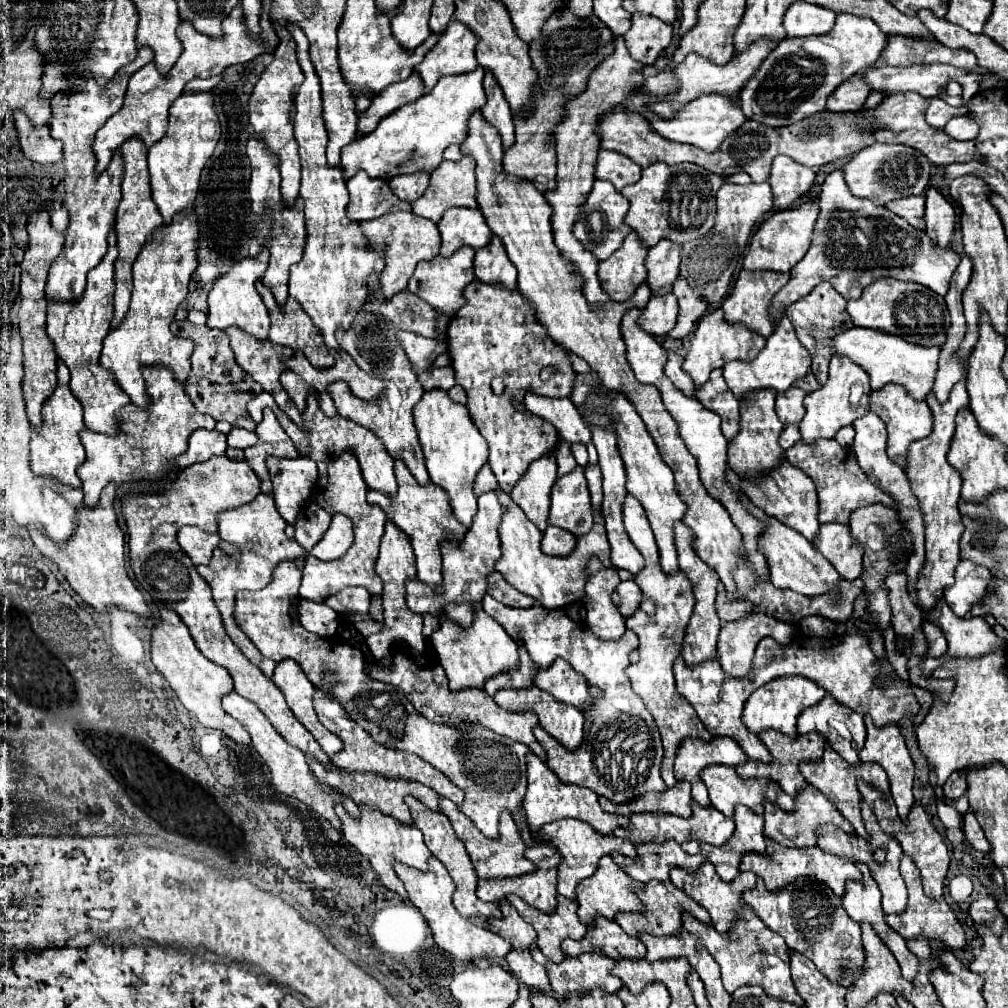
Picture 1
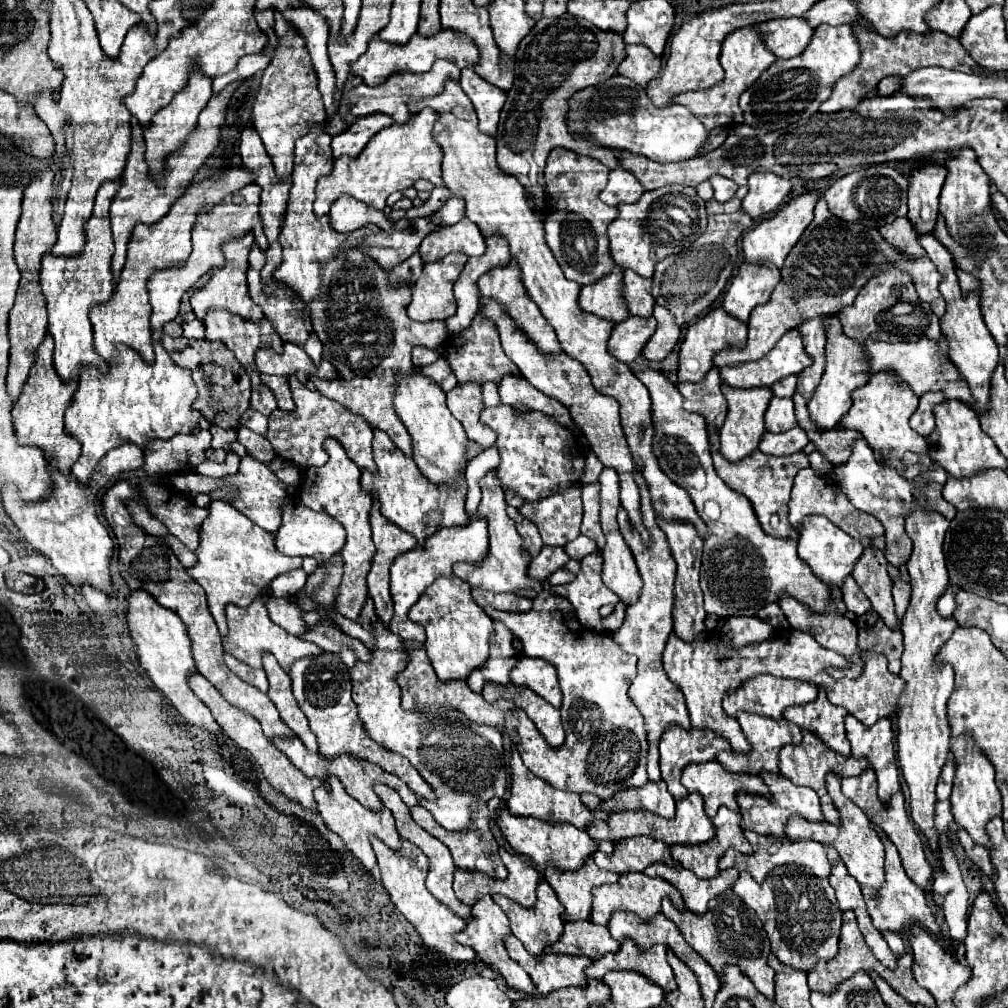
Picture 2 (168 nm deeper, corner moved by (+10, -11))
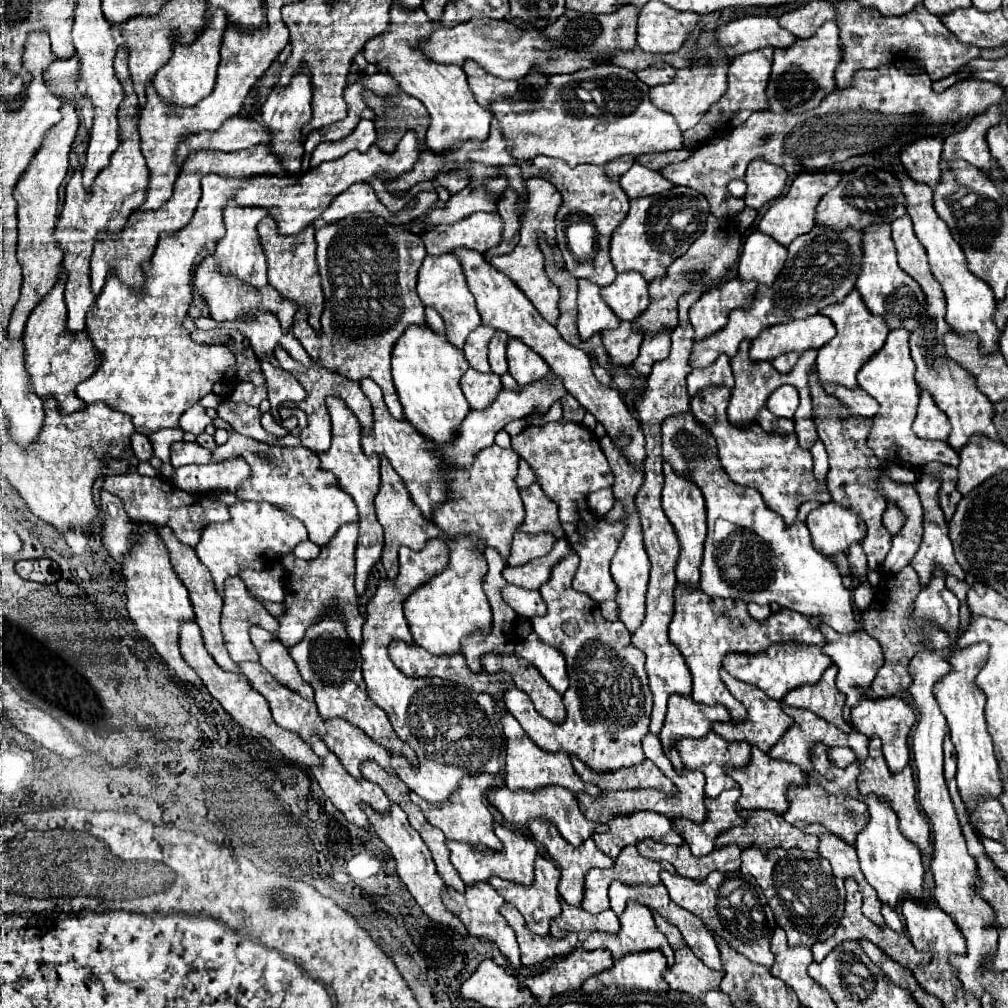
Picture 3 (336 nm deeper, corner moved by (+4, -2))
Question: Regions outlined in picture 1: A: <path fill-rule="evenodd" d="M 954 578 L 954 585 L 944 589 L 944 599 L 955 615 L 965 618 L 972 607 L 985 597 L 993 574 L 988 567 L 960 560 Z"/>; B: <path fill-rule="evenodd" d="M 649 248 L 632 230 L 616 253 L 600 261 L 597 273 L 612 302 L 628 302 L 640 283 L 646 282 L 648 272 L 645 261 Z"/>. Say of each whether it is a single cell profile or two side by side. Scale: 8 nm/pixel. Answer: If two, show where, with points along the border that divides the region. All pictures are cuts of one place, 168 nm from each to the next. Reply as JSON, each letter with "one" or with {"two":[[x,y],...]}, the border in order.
{"A":"one","B":"one"}

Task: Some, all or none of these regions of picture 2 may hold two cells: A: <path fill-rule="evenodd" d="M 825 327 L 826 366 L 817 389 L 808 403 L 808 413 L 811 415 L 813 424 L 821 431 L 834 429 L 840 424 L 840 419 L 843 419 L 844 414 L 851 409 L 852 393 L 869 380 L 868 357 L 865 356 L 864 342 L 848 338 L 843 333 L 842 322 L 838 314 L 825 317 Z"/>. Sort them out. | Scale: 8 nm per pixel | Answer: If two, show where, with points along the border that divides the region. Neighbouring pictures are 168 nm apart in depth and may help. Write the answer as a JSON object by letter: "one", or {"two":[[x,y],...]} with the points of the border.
{"A":"one"}

